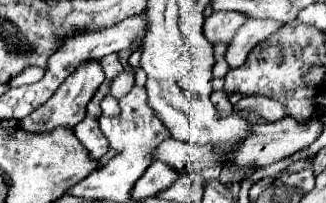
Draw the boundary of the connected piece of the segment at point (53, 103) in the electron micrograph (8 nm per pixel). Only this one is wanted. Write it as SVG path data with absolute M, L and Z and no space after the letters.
M98 61L82 63L70 77L66 77L66 81L56 89L56 93L44 105L40 105L40 109L36 109L28 117L24 117L18 123L18 127L28 133L42 133L42 131L50 131L54 127L74 127L76 123L80 123L84 119L86 105L94 97L94 93L98 91L102 81L104 81L104 71Z

